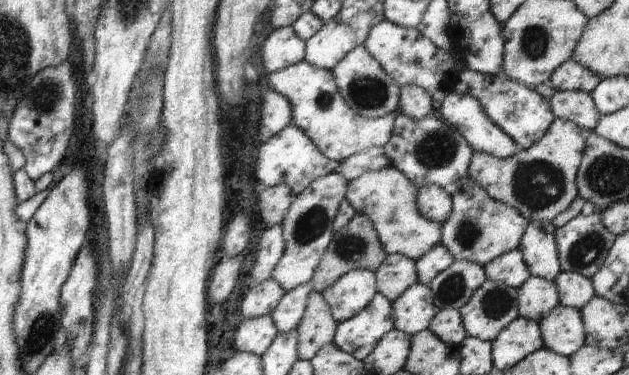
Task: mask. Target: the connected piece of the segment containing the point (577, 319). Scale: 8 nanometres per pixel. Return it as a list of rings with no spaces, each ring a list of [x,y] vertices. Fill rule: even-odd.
[[[558,304],[539,322],[543,346],[570,357],[585,345],[585,329],[581,311]]]

